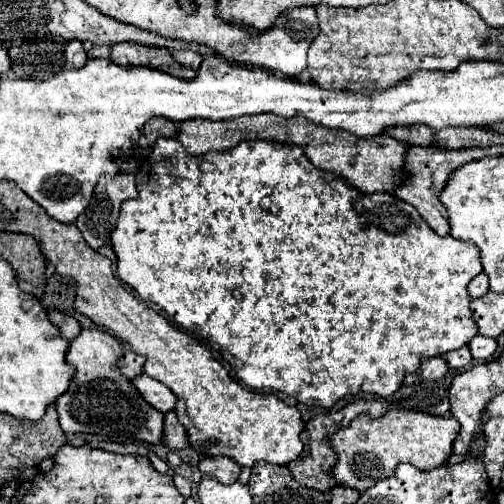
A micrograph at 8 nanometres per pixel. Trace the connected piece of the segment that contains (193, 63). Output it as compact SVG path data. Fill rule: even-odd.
M183 49L183 51L175 51L173 57L175 57L175 61L177 61L179 65L191 67L191 69L195 69L195 71L199 69L199 63L203 61L197 53L193 53L193 51L189 51L189 49L187 49L187 51L185 51L185 49Z

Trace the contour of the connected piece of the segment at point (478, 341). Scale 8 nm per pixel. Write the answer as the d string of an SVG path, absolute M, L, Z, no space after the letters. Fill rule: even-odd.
M475 335L469 341L469 349L475 361L485 361L487 357L493 355L493 351L497 349L497 341L491 337L483 337L483 335Z

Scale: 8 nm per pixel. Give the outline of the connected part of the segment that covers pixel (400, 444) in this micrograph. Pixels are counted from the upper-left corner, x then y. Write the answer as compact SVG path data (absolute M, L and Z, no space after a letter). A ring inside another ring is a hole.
M399 407L387 411L379 419L357 417L349 427L331 437L331 445L335 445L337 451L335 479L339 485L363 493L377 481L389 477L399 463L411 463L423 471L441 467L453 453L453 441L459 435L459 429L461 425L453 417L435 417Z

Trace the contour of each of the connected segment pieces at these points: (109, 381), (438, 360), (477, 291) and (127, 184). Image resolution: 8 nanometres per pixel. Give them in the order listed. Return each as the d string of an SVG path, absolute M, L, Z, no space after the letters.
M81 329L81 333L71 341L67 363L75 367L75 377L55 403L59 413L59 423L65 433L95 433L105 437L121 437L143 441L151 445L163 445L163 413L153 409L135 389L131 379L127 379L119 369L121 341L101 329Z
M435 357L435 359L421 359L421 367L417 373L407 375L405 383L413 385L419 379L441 379L447 373L447 363L443 357Z
M485 273L473 277L473 281L469 283L471 297L483 297L487 291L489 291L489 277Z
M119 173L113 177L101 175L87 209L75 221L77 229L83 233L83 239L93 249L99 249L111 241L111 231L115 229L119 207L125 199L133 197L137 197L135 173Z

